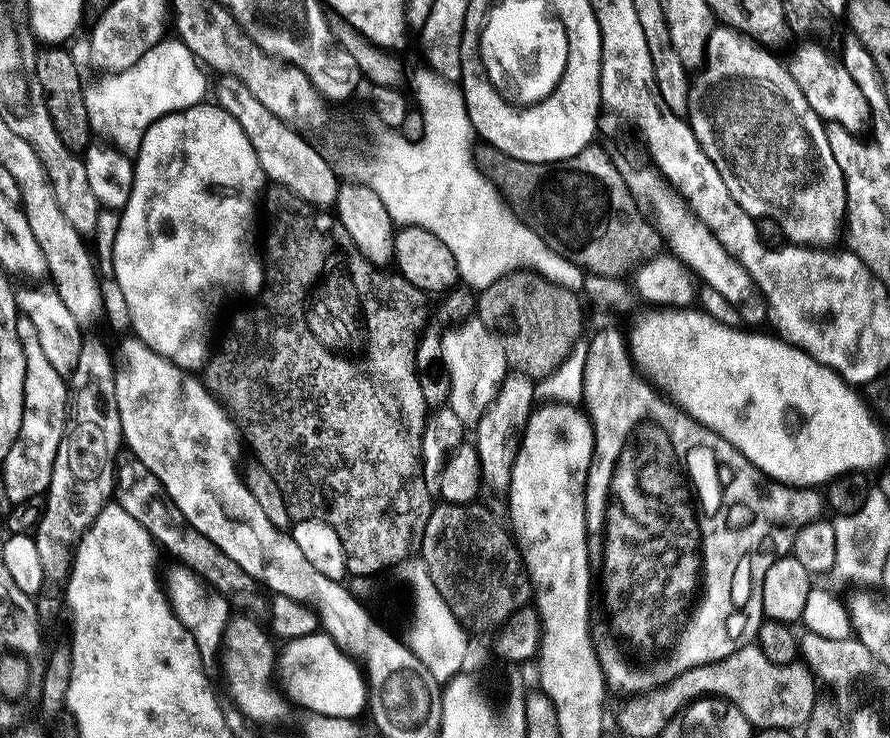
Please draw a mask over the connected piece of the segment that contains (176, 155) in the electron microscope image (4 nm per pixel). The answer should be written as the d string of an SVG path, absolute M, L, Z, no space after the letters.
M201 102L188 108L184 112L175 112L170 116L164 116L158 122L154 122L146 130L142 138L140 153L134 157L134 186L128 199L128 204L119 213L120 227L117 230L116 241L113 246L113 270L116 284L121 287L121 292L125 296L126 306L129 308L130 318L132 319L131 331L137 340L141 340L150 350L154 350L158 355L167 358L171 364L185 370L203 369L209 355L210 344L208 347L208 331L210 325L204 318L214 318L200 308L206 298L212 294L221 296L227 301L232 296L252 296L259 297L260 289L264 287L264 266L261 257L258 255L258 232L256 236L256 212L258 216L258 201L266 188L266 177L262 166L258 162L258 154L254 154L254 146L250 146L250 138L226 114L212 102Z

